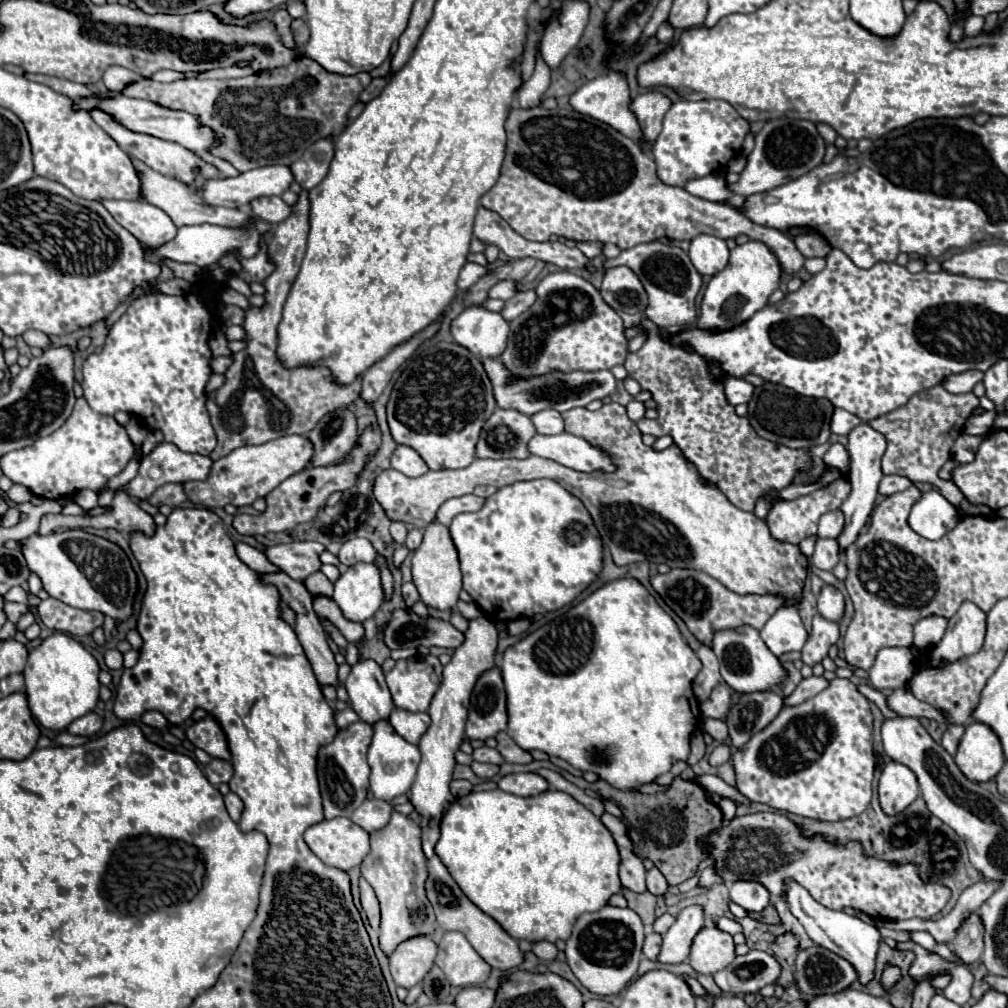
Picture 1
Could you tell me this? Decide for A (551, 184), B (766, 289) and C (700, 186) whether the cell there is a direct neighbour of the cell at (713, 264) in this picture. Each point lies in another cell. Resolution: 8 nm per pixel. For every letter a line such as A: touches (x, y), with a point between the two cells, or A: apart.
A: touches (709, 235)
B: touches (723, 268)
C: apart

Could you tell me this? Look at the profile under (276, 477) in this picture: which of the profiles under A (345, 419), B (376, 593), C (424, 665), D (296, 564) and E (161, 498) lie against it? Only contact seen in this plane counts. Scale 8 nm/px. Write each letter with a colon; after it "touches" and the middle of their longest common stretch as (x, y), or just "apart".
A: touches (312, 449)
B: apart
C: apart
D: apart
E: touches (183, 491)

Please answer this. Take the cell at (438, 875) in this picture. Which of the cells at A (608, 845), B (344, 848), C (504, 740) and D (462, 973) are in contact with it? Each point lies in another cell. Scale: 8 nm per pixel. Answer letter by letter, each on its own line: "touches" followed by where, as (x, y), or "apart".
A: touches (472, 901)
B: apart
C: apart
D: touches (472, 946)

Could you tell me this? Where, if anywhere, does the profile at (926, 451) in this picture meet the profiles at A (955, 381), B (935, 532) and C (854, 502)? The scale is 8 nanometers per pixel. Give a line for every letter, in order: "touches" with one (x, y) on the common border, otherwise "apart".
A: touches (953, 393)
B: touches (948, 499)
C: touches (885, 448)

